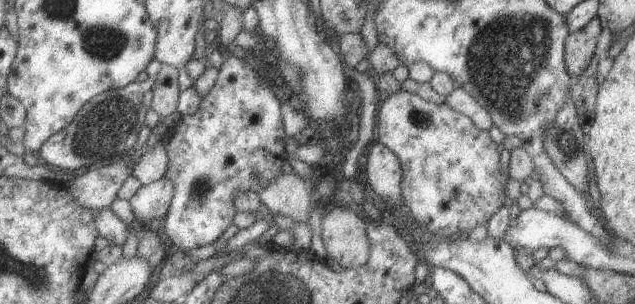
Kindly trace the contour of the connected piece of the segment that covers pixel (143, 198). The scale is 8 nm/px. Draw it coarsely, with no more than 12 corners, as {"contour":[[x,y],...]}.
{"contour":[[166,176],[128,200],[137,226],[164,220],[175,183]]}

